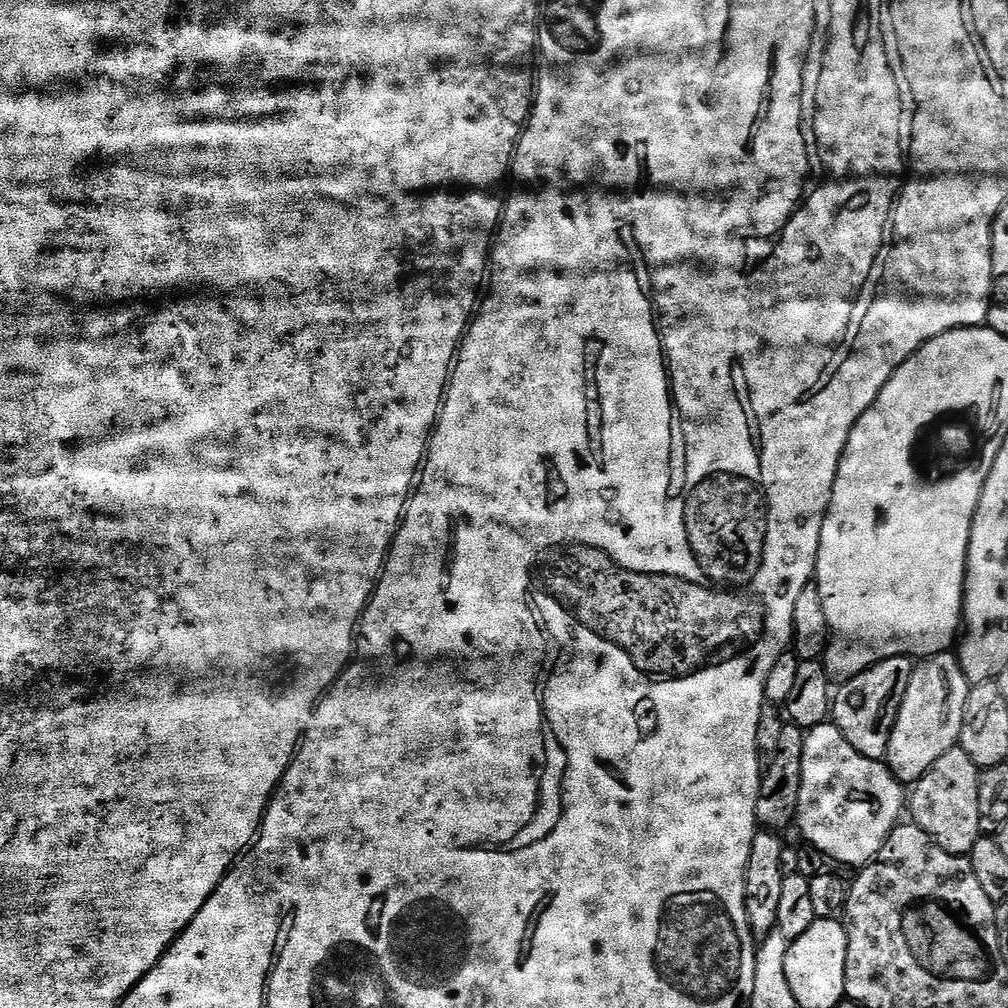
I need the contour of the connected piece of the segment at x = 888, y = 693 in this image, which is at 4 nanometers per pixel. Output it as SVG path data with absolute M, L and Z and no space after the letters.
M895 656L886 658L874 666L870 666L862 674L843 681L835 689L832 697L831 723L862 754L871 760L883 761L888 755L890 734L894 730L894 722L898 718L898 710L902 706L902 698L906 694L906 686L910 686L910 674L914 667L911 656Z

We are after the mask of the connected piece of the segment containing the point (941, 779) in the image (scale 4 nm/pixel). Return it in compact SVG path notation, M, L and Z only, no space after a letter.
M959 746L952 748L922 778L916 781L910 792L911 823L917 824L942 850L955 856L968 856L974 850L974 842L982 835L978 818L978 782L981 768Z

